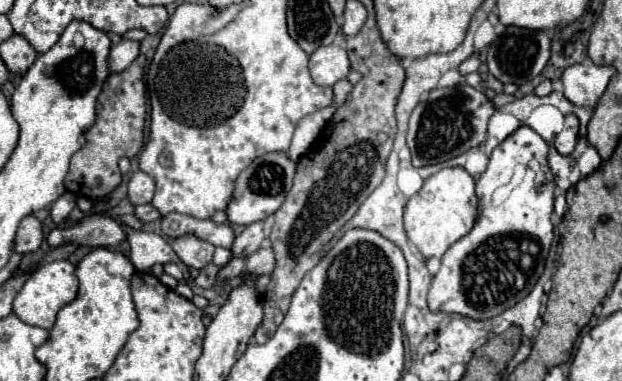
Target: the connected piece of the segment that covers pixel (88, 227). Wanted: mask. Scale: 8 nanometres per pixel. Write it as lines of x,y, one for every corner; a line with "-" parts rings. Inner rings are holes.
106,214
86,216
78,226
72,226
66,230
56,228
48,236
50,246
76,242
80,246
90,246
90,248
98,248
98,246
116,248
124,240
126,240
124,228
118,222
110,220
110,216

